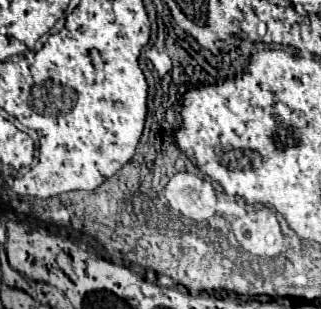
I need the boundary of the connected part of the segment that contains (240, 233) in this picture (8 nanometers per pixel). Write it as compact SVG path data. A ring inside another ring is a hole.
M267 207L235 219L233 233L245 251L259 257L277 257L285 249L277 215Z

